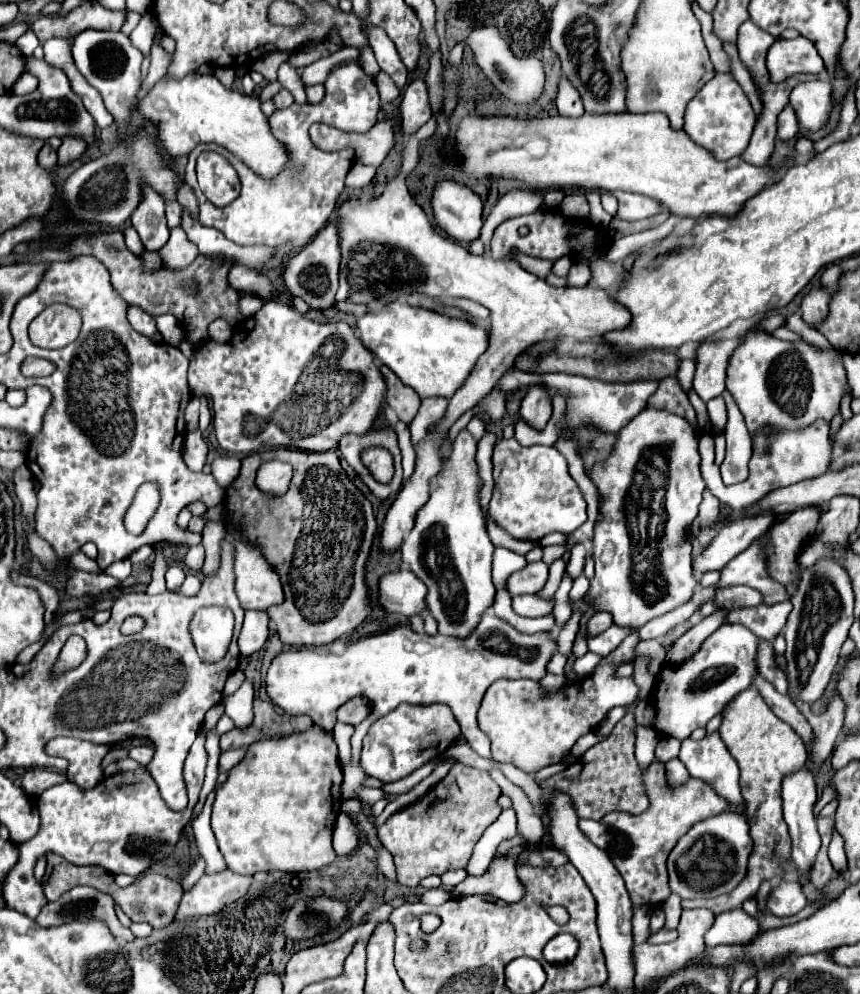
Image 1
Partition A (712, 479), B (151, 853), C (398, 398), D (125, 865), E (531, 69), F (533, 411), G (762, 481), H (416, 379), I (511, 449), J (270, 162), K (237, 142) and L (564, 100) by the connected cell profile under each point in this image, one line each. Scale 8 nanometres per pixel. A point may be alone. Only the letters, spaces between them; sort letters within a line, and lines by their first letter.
A G
B D
C
E
F
H
I
J K
L

